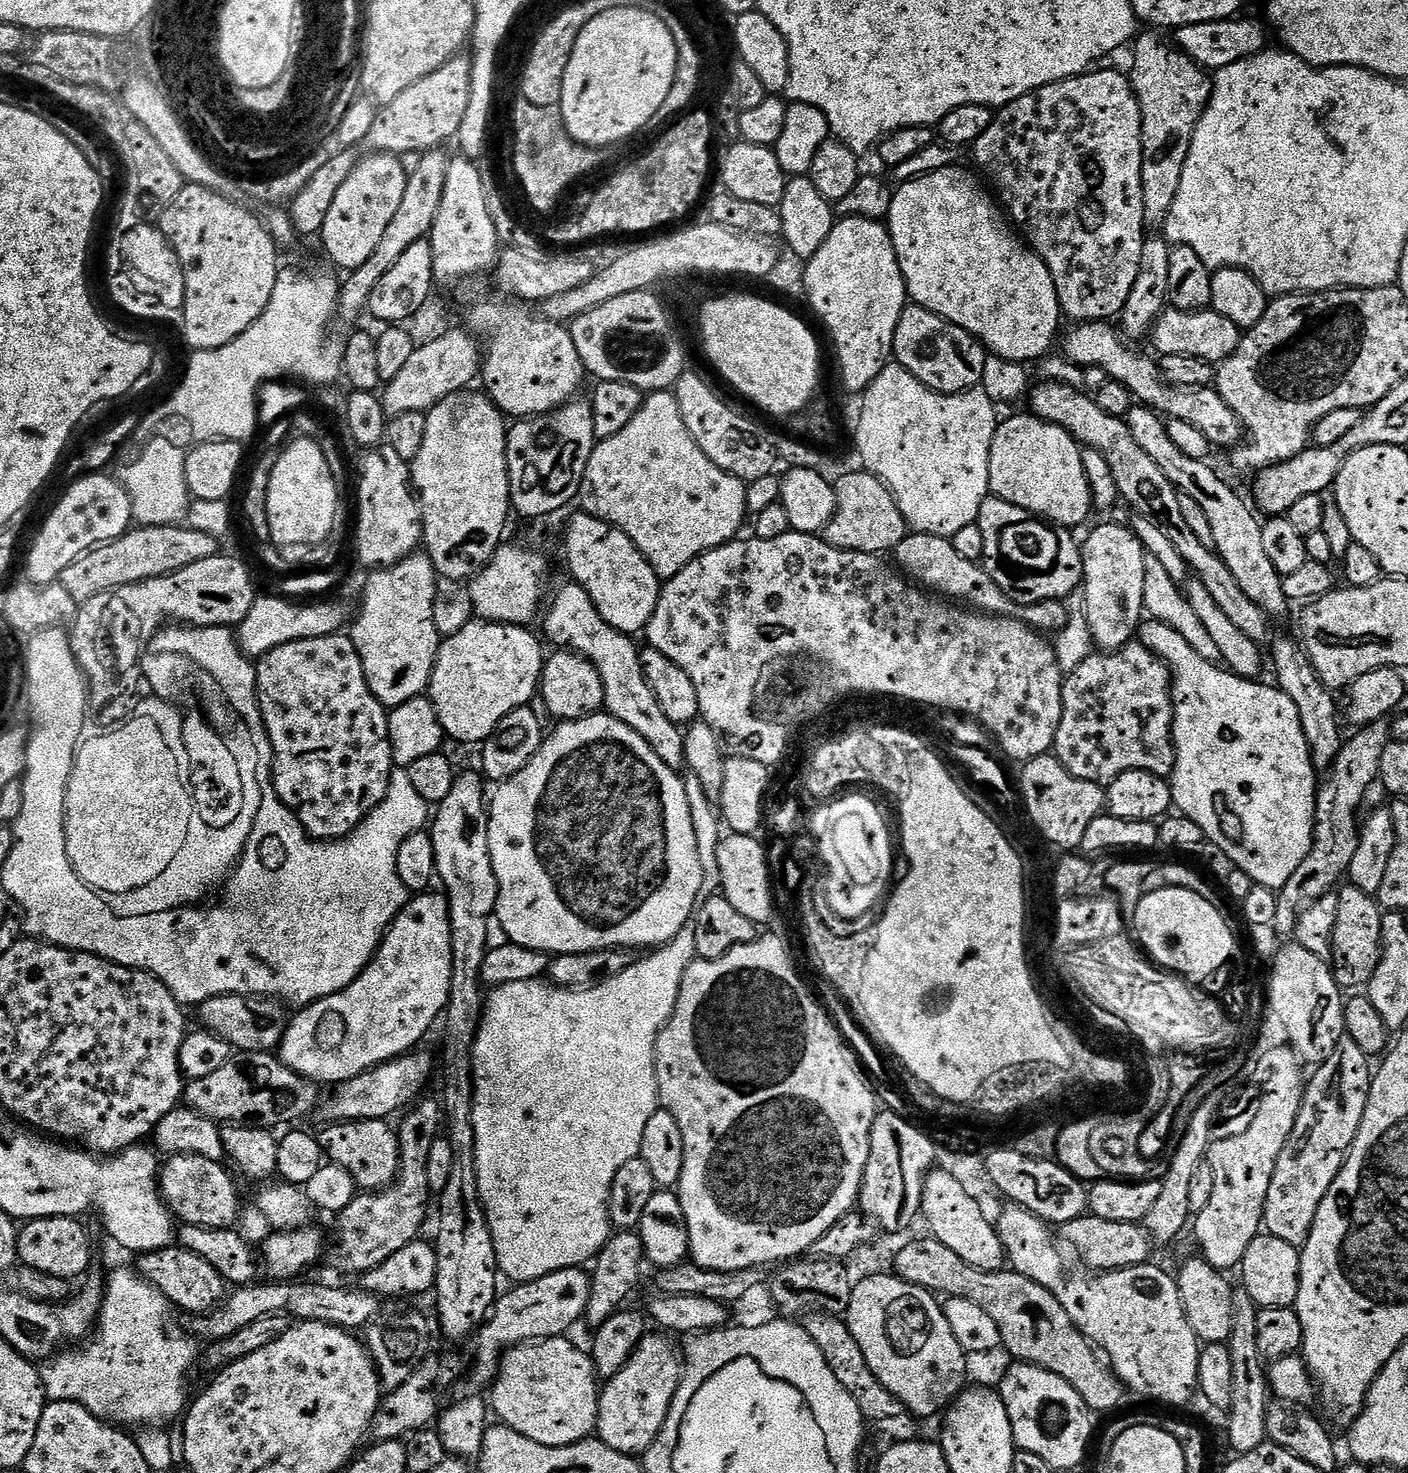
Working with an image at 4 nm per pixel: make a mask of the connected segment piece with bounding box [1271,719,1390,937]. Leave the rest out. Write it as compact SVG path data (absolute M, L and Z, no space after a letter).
M1387 719L1376 720L1372 724L1357 727L1355 731L1349 740L1347 737L1341 743L1338 758L1334 758L1331 767L1319 781L1310 854L1306 854L1302 866L1294 870L1290 882L1286 882L1286 886L1279 889L1277 914L1271 927L1284 936L1291 937L1295 933L1301 912L1309 908L1319 896L1333 891L1347 877L1350 862L1354 862L1362 827L1361 817L1356 815L1359 814L1372 783L1380 780L1382 754L1390 742L1390 724Z

